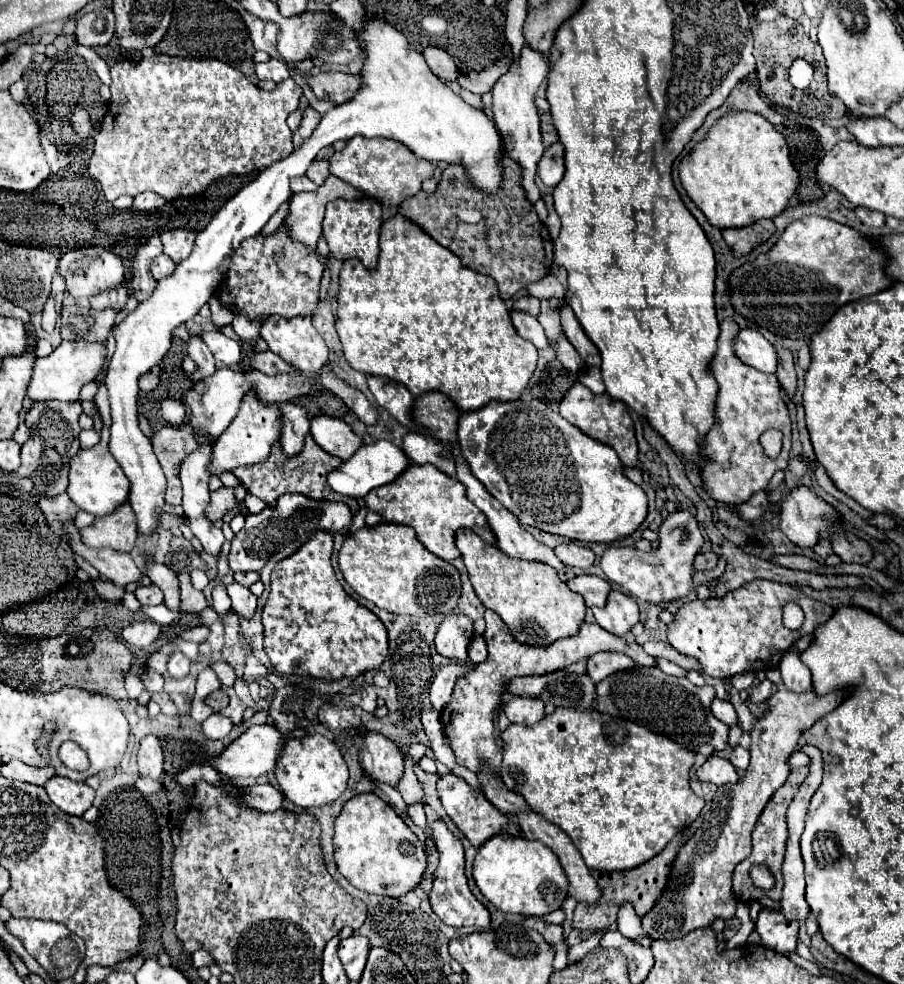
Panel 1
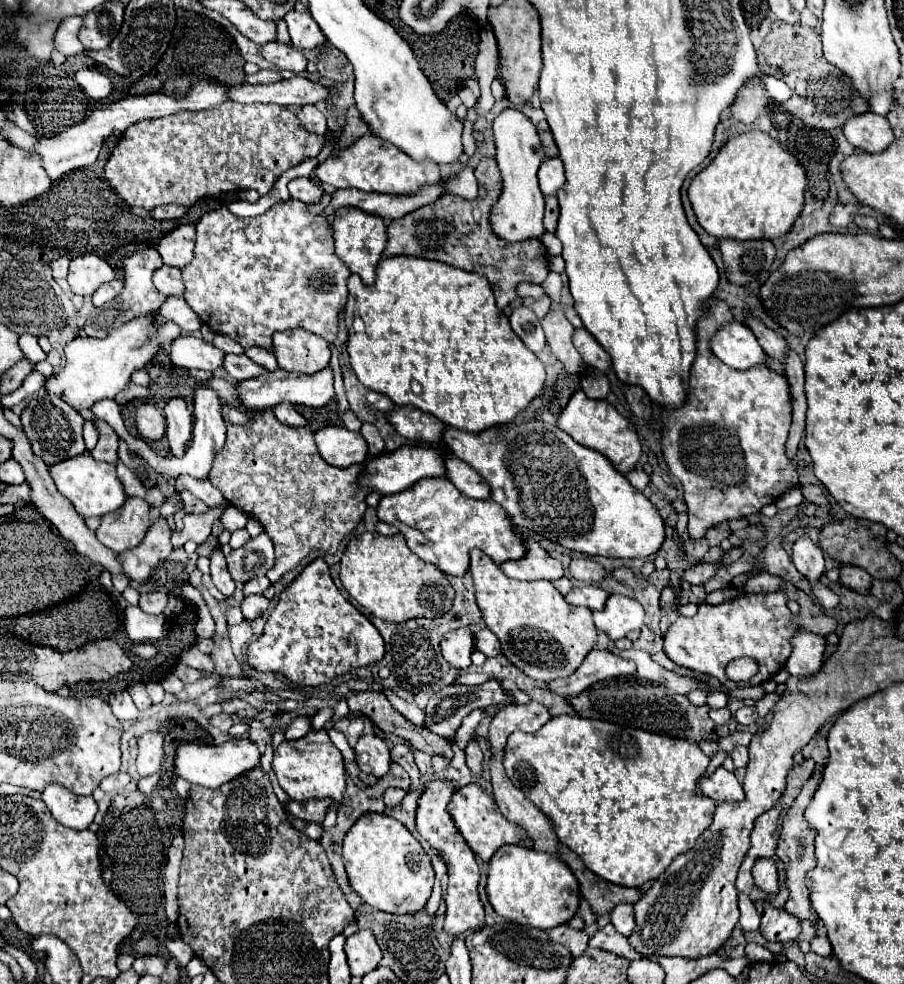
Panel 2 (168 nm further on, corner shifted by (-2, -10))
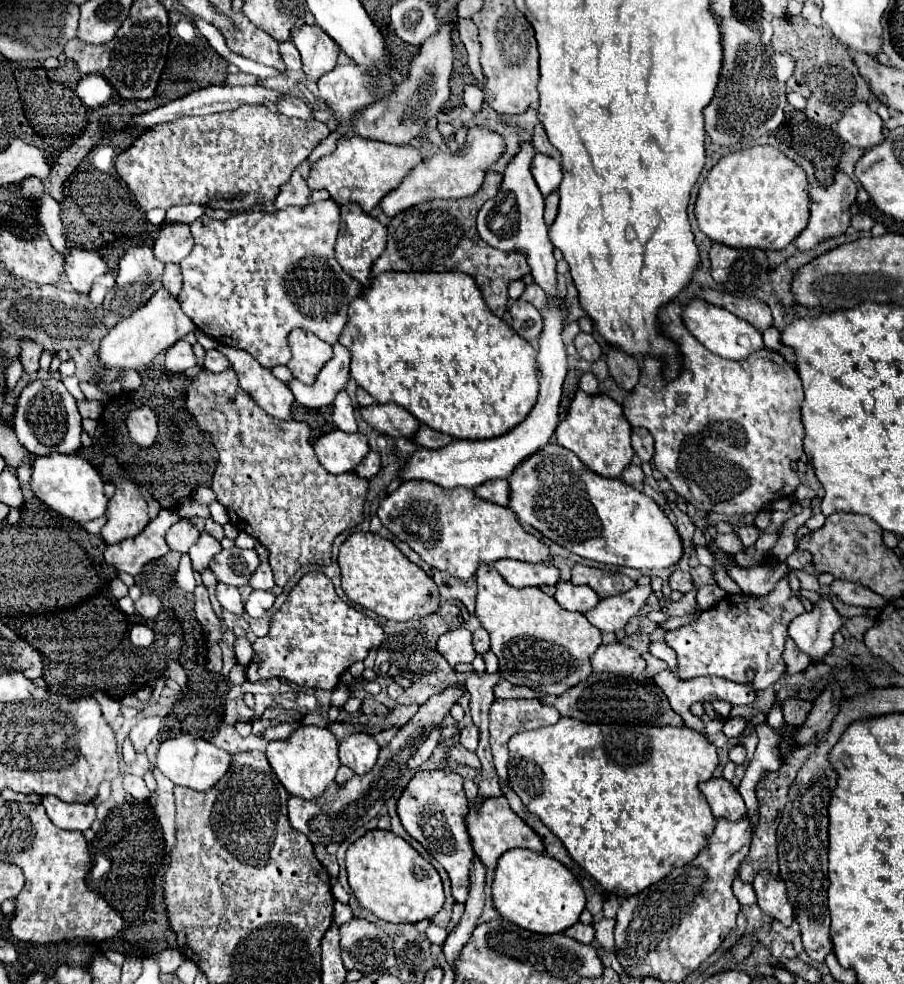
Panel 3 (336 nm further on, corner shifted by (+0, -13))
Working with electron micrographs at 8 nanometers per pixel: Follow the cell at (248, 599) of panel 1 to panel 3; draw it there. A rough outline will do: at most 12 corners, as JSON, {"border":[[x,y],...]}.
{"border":[[253,590],[245,602],[251,618],[261,618],[275,602],[269,590]]}

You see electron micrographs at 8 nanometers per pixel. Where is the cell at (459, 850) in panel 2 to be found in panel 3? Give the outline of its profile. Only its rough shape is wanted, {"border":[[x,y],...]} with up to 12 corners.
{"border":[[421,770],[397,814],[469,894],[469,802],[453,770]]}

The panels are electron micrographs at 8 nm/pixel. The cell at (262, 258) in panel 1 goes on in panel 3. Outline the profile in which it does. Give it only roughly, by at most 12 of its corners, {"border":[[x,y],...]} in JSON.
{"border":[[333,200],[191,224],[163,286],[275,368],[335,344],[363,286]]}

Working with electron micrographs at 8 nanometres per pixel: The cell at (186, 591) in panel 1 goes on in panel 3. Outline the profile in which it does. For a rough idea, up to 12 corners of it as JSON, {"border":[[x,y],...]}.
{"border":[[201,532],[189,550],[197,572],[221,552],[219,540]]}

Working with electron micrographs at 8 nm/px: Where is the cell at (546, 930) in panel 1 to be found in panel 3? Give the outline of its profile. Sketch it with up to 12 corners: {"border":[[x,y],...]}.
{"border":[[581,922],[565,930],[565,936],[591,944],[595,930]]}

